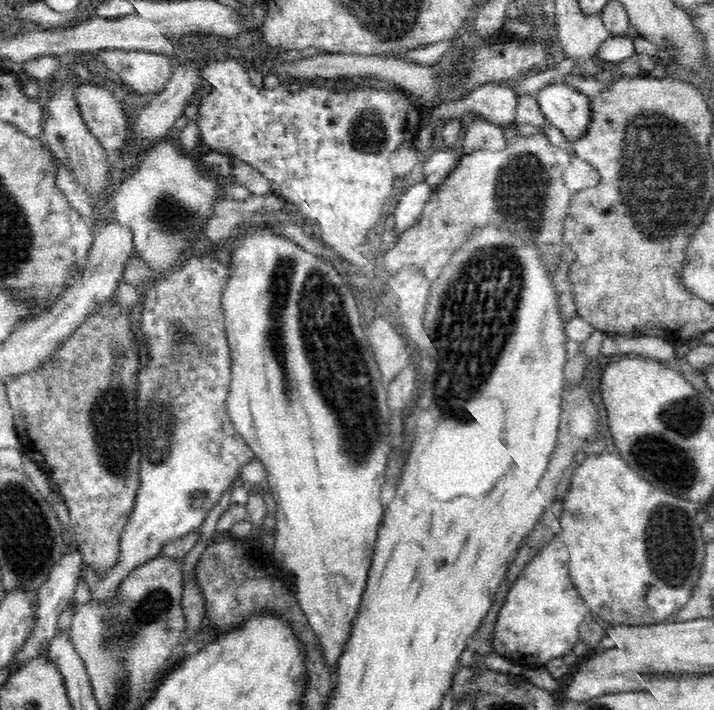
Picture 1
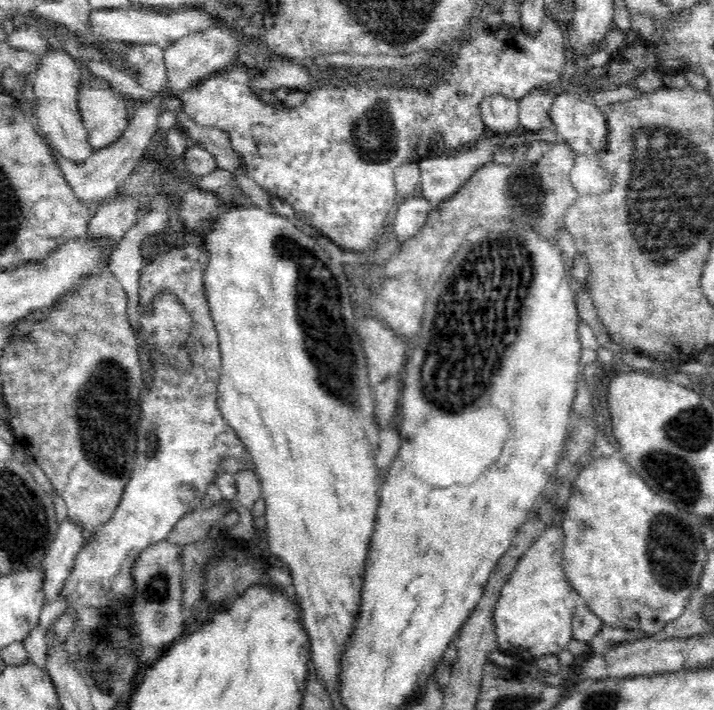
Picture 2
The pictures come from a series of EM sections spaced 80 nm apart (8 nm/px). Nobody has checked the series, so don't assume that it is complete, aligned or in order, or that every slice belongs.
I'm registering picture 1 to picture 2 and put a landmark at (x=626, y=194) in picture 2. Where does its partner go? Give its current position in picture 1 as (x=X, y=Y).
(x=620, y=185)

